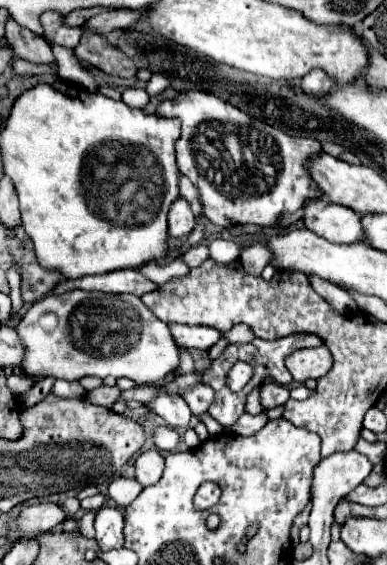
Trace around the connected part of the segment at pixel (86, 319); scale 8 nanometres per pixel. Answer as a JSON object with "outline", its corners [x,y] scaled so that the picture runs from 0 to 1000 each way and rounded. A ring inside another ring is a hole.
{"outline":[[[176,515],[93,533],[41,579],[62,611],[52,642],[67,667],[145,667],[202,674],[212,667],[331,667],[357,681],[429,674],[465,646],[465,614],[419,572],[346,522],[269,522],[253,515]],[[150,561],[150,572],[129,565]]]}

